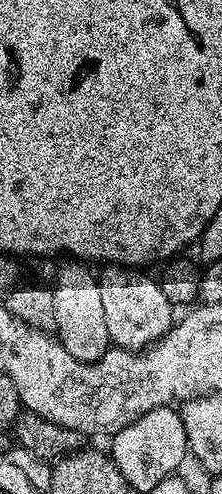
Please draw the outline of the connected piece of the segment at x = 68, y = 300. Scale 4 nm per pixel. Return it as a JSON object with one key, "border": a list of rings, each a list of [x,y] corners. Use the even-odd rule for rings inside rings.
{"border":[[[65,263],[57,273],[57,285],[52,286],[53,302],[55,303],[55,336],[67,351],[67,355],[75,355],[80,361],[97,361],[111,347],[106,320],[103,312],[103,295],[96,276],[88,273],[81,263]]]}

